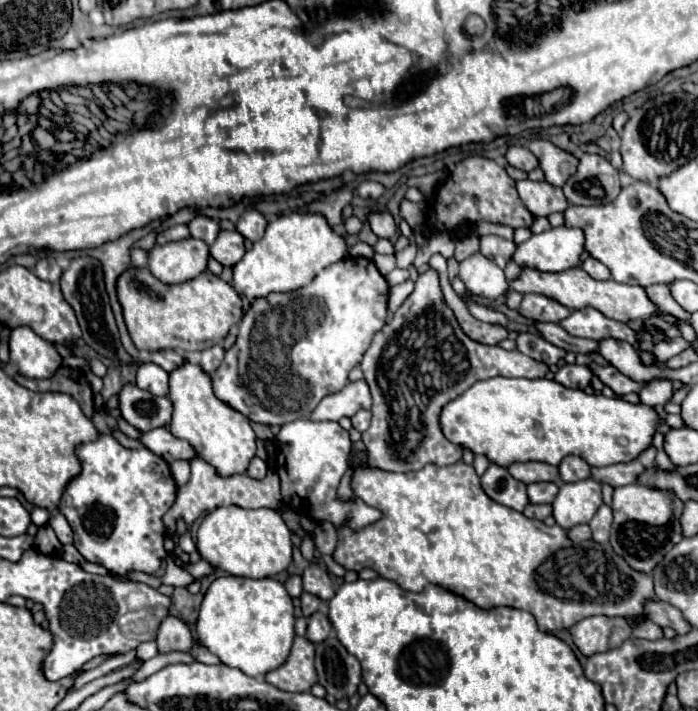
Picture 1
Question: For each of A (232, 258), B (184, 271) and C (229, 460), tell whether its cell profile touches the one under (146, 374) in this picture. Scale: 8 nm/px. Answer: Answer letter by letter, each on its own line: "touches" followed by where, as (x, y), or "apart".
A: apart
B: apart
C: touches (168, 384)

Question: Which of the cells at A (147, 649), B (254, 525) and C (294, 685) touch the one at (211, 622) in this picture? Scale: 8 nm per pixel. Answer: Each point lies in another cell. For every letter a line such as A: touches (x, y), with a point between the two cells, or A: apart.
A: apart
B: touches (250, 577)
C: touches (286, 658)

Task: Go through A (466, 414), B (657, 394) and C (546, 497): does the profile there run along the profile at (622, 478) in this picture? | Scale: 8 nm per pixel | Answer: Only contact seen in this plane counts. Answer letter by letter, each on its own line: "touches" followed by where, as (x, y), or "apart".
A: touches (623, 461)
B: apart
C: apart

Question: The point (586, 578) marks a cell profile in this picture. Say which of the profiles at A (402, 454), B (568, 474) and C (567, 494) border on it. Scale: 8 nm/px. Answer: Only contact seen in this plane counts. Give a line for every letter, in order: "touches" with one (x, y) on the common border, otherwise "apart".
A: touches (406, 471)
B: apart
C: touches (561, 527)

